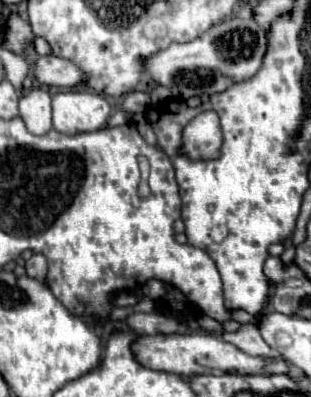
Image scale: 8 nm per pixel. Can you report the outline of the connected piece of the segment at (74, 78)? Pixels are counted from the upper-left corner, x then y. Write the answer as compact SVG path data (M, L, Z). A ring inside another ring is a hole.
M41 56L35 66L35 78L41 84L59 86L59 88L73 88L85 84L85 72L69 60L59 56Z

